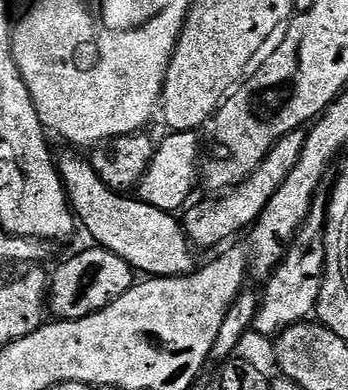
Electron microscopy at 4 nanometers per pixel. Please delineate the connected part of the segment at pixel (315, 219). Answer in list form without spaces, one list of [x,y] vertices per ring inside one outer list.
[[[315,201],[304,224],[296,232],[292,244],[274,273],[265,279],[266,291],[261,291],[258,315],[253,333],[277,336],[297,322],[307,321],[317,311],[322,281],[326,275],[326,212],[325,201]]]

